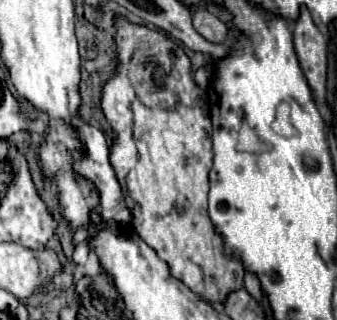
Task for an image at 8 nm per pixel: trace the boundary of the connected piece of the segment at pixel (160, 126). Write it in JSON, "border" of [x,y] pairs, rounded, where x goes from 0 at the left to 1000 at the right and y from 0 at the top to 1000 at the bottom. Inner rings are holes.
{"border":[[[353,59],[341,72],[347,84],[347,178],[353,178],[353,216],[347,216],[347,234],[329,241],[312,272],[303,281],[300,303],[300,344],[312,353],[318,378],[329,384],[335,409],[347,416],[341,428],[341,447],[329,459],[329,516],[347,541],[347,559],[359,572],[359,591],[365,591],[365,641],[389,653],[395,666],[395,716],[407,722],[407,734],[436,759],[448,766],[466,797],[501,822],[507,834],[507,859],[537,872],[567,909],[579,909],[591,928],[614,934],[614,941],[638,941],[638,947],[662,947],[674,916],[697,909],[697,903],[715,903],[721,897],[721,859],[727,859],[727,841],[721,828],[709,822],[709,809],[697,809],[691,797],[674,797],[668,778],[662,778],[662,747],[656,734],[638,722],[638,703],[626,697],[620,684],[620,666],[614,666],[614,603],[620,603],[620,534],[626,534],[626,516],[632,516],[632,472],[626,472],[626,366],[620,366],[620,334],[614,334],[614,278],[596,278],[579,266],[573,241],[567,241],[567,197],[561,197],[561,178],[543,166],[537,147],[525,147],[513,128],[501,128],[496,116],[484,116],[478,103],[466,97],[448,97],[424,78],[395,78],[371,59]],[[454,203],[478,203],[484,222],[490,222],[490,272],[472,272],[454,259],[448,247],[448,222],[454,222]]]}

